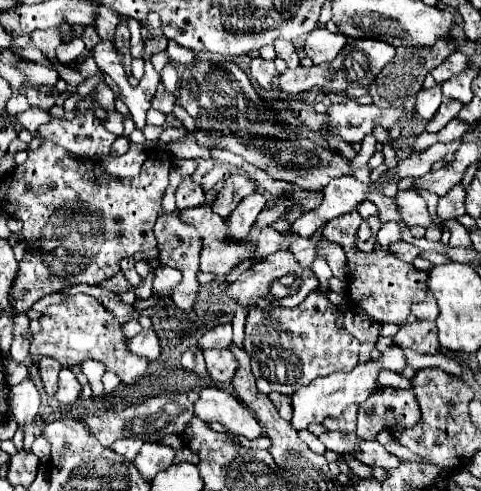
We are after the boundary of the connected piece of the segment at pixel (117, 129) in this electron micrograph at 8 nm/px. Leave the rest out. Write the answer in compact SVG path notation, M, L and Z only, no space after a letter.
M105 110L105 114L107 114L107 116L105 116L105 120L103 120L103 126L105 126L109 132L121 136L121 134L123 134L123 114L117 112L117 110L113 110L113 112Z

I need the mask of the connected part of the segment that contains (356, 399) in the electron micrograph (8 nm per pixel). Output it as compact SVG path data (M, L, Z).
M389 348L389 350L385 350L381 354L379 360L369 360L365 364L357 364L351 372L333 372L329 376L313 380L305 388L299 388L291 396L293 398L293 418L291 418L293 428L299 432L299 430L305 430L313 422L315 424L323 424L325 418L337 418L337 416L341 416L343 410L349 404L361 404L361 402L365 402L367 396L377 390L375 378L377 378L377 372L381 368L389 368L389 370L401 372L405 368L405 356L403 356L401 348Z

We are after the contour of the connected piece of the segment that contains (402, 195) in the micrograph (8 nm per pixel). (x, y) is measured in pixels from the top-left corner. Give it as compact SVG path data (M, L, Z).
M405 190L405 192L397 192L397 200L395 204L399 206L399 214L401 218L409 224L409 226L435 226L433 216L427 210L427 202L413 190Z

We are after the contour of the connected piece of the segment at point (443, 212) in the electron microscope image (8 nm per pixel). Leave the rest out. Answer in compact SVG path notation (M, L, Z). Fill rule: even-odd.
M455 184L451 192L447 192L443 198L439 198L437 216L441 220L451 220L465 214L465 188L463 184Z

